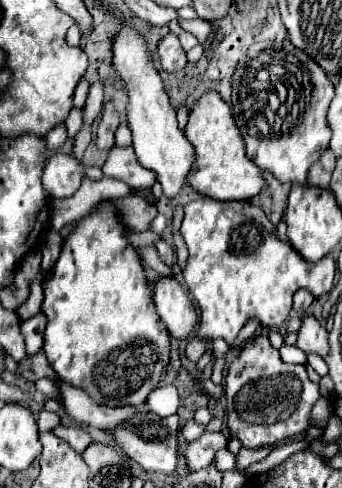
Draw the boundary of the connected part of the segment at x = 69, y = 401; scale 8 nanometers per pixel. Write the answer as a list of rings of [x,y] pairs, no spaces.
[[[57,382],[63,398],[63,406],[71,418],[75,418],[79,424],[93,426],[99,430],[115,430],[119,424],[127,422],[135,414],[139,414],[137,406],[125,406],[125,408],[109,408],[99,406],[87,394],[79,388],[73,388],[69,384]]]

